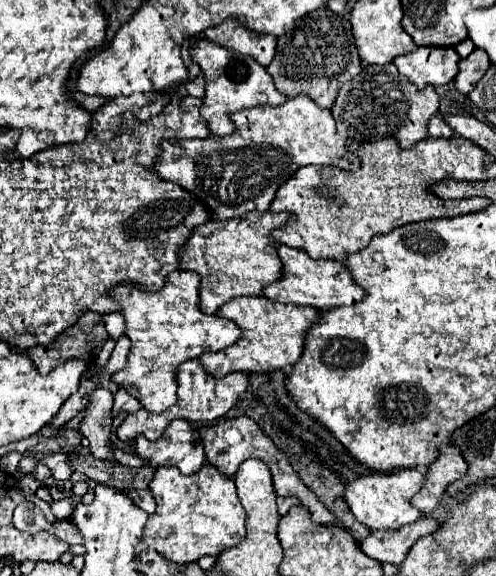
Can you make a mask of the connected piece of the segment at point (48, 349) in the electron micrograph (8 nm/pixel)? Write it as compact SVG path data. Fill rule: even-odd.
M85 311L75 325L65 329L53 343L39 345L33 349L19 349L19 353L27 355L35 367L45 375L67 359L83 359L85 363L95 363L99 351L103 349L109 333L105 329L103 315L95 311Z

